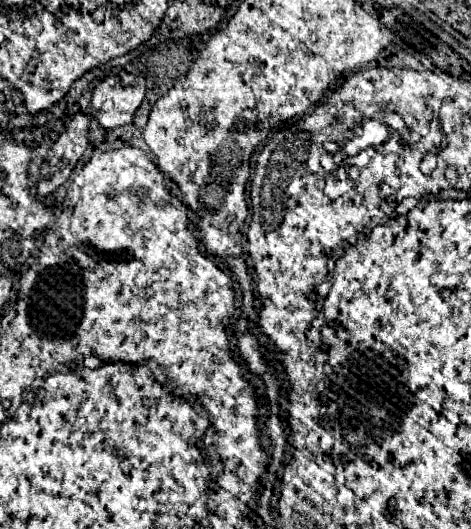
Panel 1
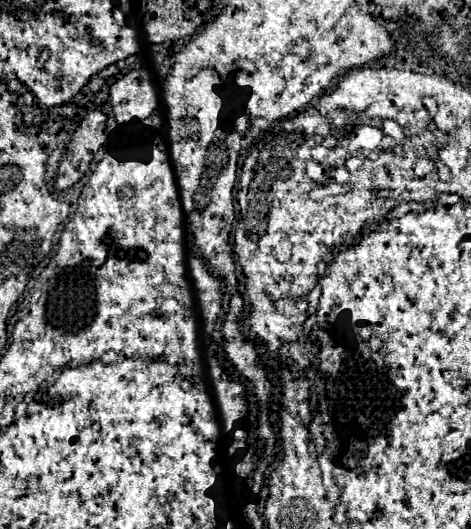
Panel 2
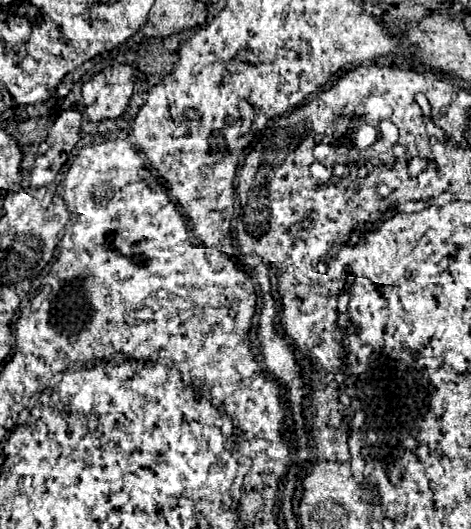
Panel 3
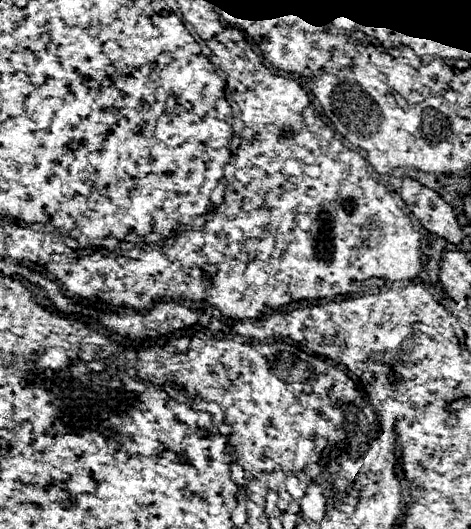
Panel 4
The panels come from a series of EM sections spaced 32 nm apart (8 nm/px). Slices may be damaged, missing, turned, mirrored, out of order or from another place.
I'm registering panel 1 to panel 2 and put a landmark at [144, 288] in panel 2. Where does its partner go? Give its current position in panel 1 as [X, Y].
[127, 291]

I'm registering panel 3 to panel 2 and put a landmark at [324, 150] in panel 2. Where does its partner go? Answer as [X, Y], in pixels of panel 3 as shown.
[323, 145]

